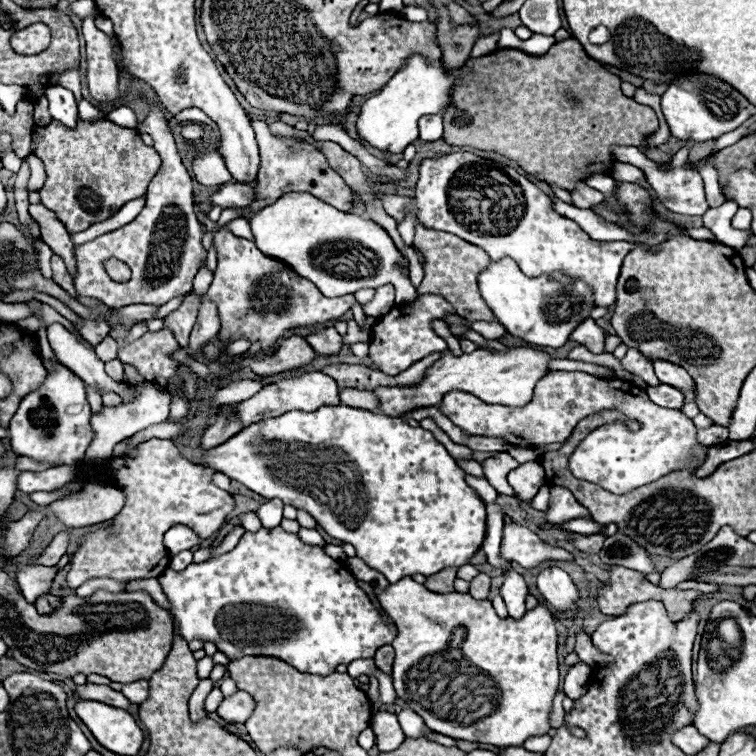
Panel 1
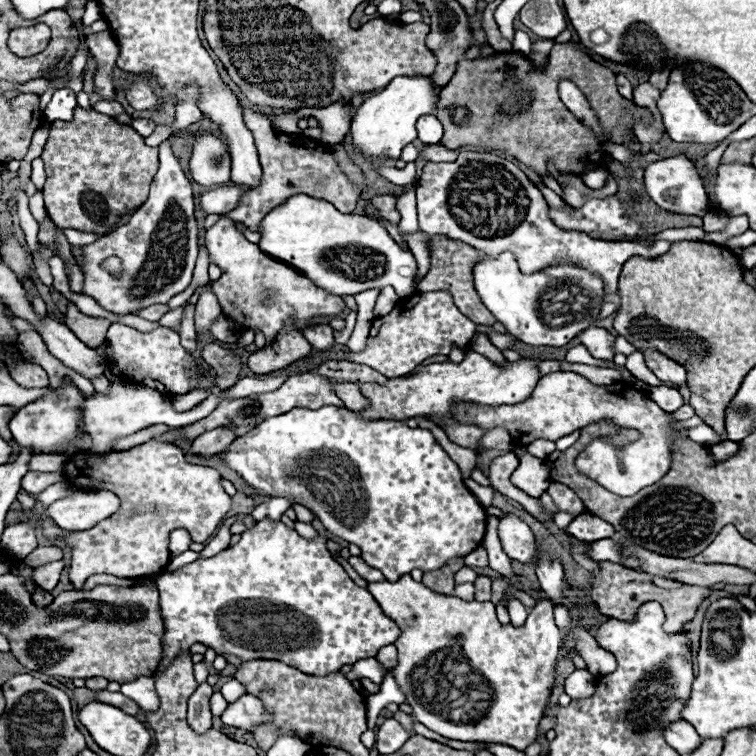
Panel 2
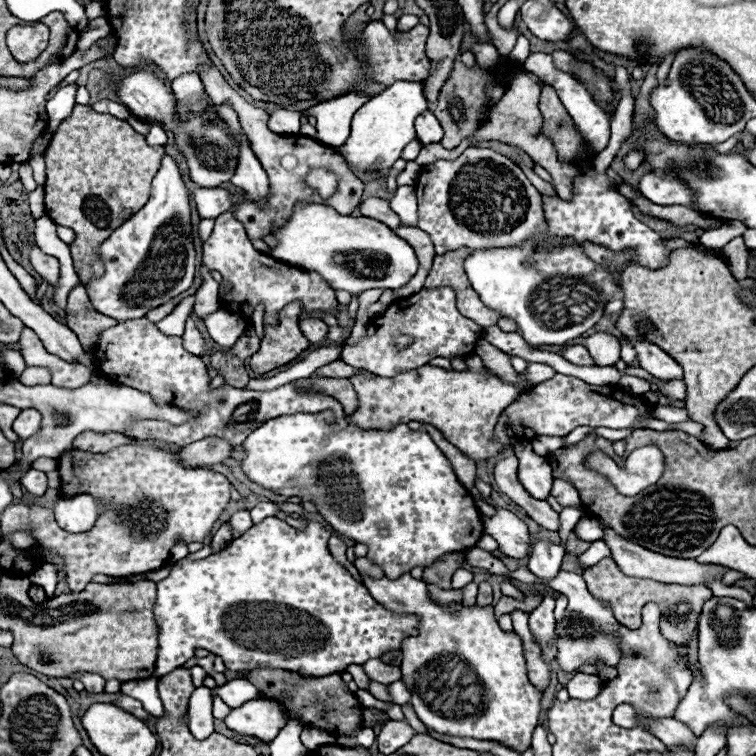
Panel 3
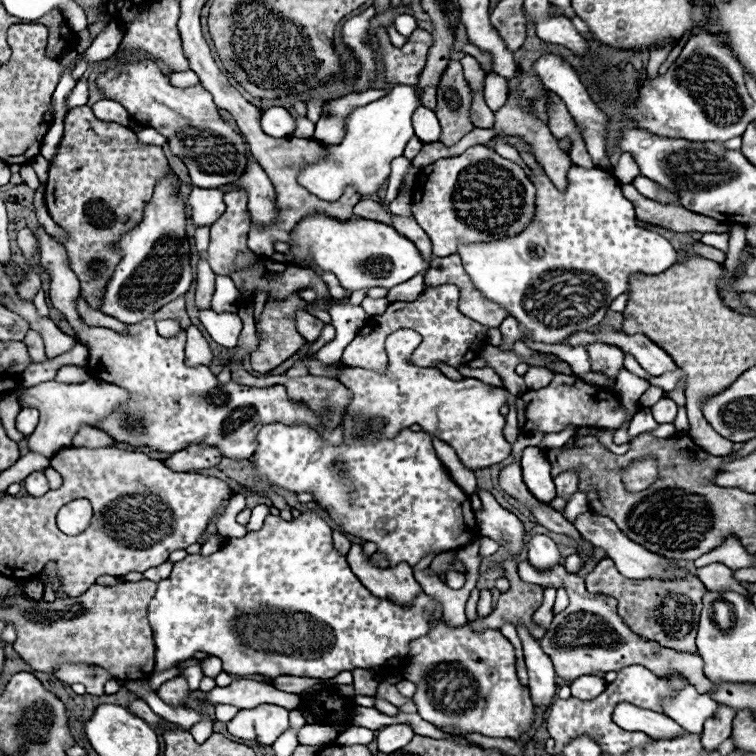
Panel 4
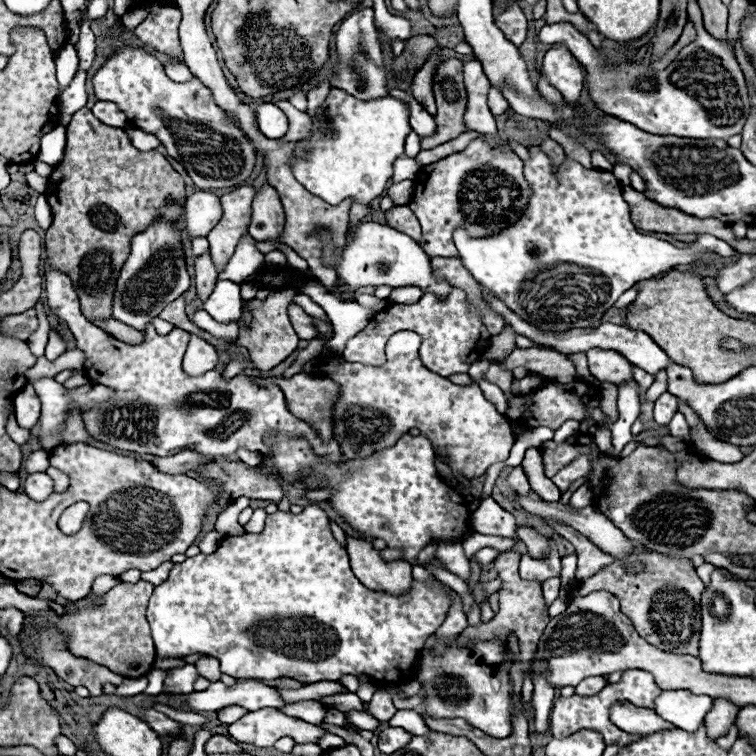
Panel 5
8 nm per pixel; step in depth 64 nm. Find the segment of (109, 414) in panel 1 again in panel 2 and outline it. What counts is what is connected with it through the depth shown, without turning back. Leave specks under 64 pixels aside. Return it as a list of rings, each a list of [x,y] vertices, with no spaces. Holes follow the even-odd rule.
[[[112,382],[108,394],[96,392],[94,396],[84,394],[84,398],[86,400],[82,404],[82,412],[84,412],[84,424],[82,426],[88,430],[88,434],[90,434],[94,443],[89,454],[108,454],[108,452],[112,452],[110,446],[112,446],[114,440],[130,436],[130,434],[146,428],[146,426],[152,426],[152,424],[168,424],[172,428],[194,424],[196,420],[202,420],[206,414],[210,414],[222,402],[218,394],[210,394],[196,408],[192,408],[188,412],[174,412],[174,408],[170,404],[170,396],[156,392],[152,388],[146,388],[146,386],[126,384],[126,382]]]

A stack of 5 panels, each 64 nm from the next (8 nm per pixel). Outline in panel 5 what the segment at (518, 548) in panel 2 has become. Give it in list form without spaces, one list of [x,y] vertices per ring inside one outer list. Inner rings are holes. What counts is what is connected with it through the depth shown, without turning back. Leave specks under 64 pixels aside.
[[[490,496],[484,498],[478,510],[472,512],[472,528],[478,534],[506,536],[506,538],[518,540],[516,518],[510,512],[506,512],[502,506],[498,506]]]

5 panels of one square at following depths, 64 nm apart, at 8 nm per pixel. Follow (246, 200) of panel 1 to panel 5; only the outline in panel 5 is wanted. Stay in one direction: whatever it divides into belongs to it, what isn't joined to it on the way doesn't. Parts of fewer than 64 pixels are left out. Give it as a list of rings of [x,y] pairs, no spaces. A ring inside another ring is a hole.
[[[196,190],[186,200],[186,212],[184,212],[184,224],[188,234],[194,236],[206,236],[220,220],[222,206],[220,196],[208,190]]]

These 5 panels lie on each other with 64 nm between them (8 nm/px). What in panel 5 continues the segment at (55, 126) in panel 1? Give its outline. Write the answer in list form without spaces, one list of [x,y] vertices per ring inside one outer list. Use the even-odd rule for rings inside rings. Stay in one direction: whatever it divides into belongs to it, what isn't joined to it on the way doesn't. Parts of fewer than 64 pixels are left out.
[[[80,108],[72,114],[70,124],[66,126],[64,158],[54,166],[48,178],[46,198],[54,216],[52,228],[44,238],[50,264],[54,264],[54,268],[66,272],[74,280],[82,314],[88,320],[94,320],[112,318],[114,280],[118,278],[118,272],[126,262],[126,256],[130,254],[130,236],[146,228],[146,224],[150,224],[150,220],[156,220],[158,214],[164,214],[170,220],[178,220],[186,194],[182,176],[168,164],[168,160],[160,152],[142,152],[134,148],[130,136],[122,128],[106,126],[98,118],[94,118],[92,110]]]

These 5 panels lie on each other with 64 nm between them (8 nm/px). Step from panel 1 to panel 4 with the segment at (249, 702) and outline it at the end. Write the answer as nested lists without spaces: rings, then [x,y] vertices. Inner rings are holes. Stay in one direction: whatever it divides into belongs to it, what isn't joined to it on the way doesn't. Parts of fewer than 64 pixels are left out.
[[[260,704],[256,708],[242,708],[228,722],[228,732],[244,738],[256,740],[258,744],[272,746],[274,740],[288,730],[288,710],[274,704]]]

